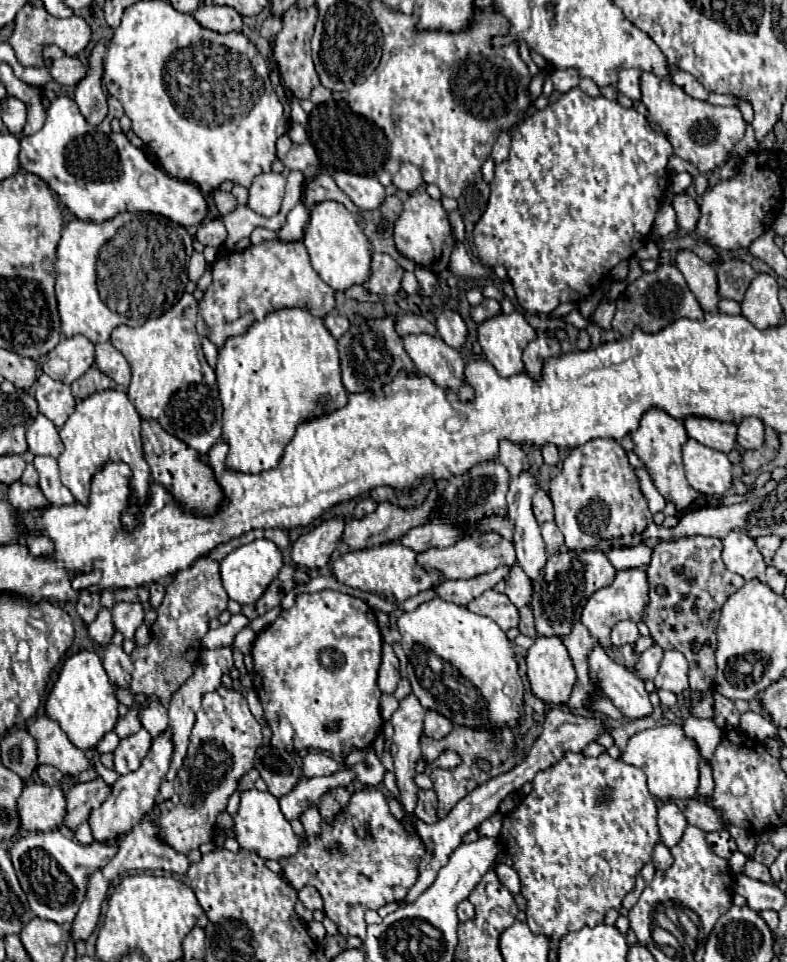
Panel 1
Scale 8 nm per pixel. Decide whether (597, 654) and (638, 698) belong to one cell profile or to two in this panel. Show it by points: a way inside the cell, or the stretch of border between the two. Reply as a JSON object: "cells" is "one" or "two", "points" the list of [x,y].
{"cells":"one","points":[[616,678]]}

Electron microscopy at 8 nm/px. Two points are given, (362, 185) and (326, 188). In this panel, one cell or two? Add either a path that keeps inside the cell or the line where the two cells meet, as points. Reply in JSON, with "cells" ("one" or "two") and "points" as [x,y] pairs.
{"cells":"two","points":[[332,175],[339,188],[362,211]]}

